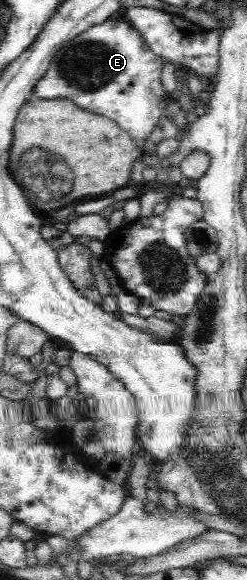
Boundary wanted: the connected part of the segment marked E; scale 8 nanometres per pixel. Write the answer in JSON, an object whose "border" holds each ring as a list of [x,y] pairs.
{"border":[[[109,18],[99,25],[93,25],[93,28],[87,29],[72,40],[67,40],[55,53],[45,75],[36,81],[31,96],[49,101],[64,99],[79,105],[89,113],[103,115],[114,123],[119,123],[137,145],[142,146],[143,140],[151,135],[159,119],[166,116],[168,93],[163,90],[161,80],[165,63],[164,59],[151,52],[144,43],[141,33],[138,33],[128,21],[115,21]]]}

